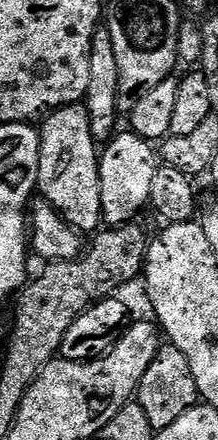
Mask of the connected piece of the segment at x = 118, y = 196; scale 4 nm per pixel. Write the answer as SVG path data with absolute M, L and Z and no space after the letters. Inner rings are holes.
M121 132L100 151L101 164L101 199L104 225L112 228L132 223L141 209L149 206L151 180L159 165L158 155L150 143L145 142L138 134Z

